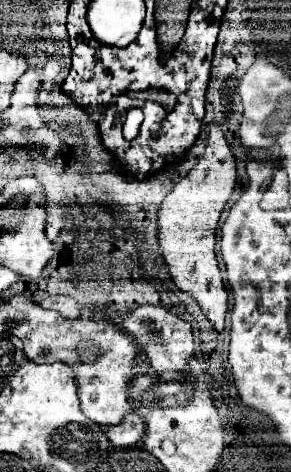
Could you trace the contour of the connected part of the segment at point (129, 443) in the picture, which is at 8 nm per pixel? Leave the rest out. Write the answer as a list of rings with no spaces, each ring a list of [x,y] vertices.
[[[126,414],[120,424],[114,426],[106,426],[104,428],[108,440],[116,446],[116,448],[132,448],[134,444],[138,444],[144,436],[144,422],[140,420],[138,414]]]

